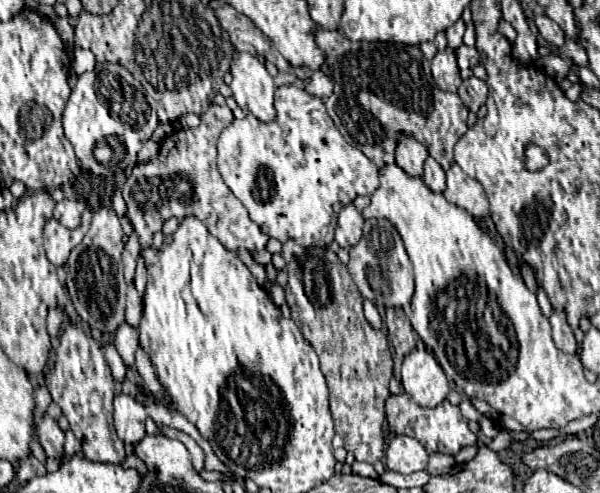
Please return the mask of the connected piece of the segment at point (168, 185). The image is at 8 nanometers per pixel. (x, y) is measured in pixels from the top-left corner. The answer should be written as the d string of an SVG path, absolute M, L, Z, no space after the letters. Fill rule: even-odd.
M210 104L208 110L200 116L198 128L186 128L170 134L160 144L156 158L136 164L132 176L122 186L122 194L128 206L128 218L134 230L140 236L142 248L152 244L152 234L162 230L162 224L176 216L196 216L202 220L208 230L228 248L238 250L240 246L248 250L264 250L268 236L250 220L248 210L228 192L228 186L222 182L222 176L216 168L216 140L220 132L230 126L234 120L228 106Z

